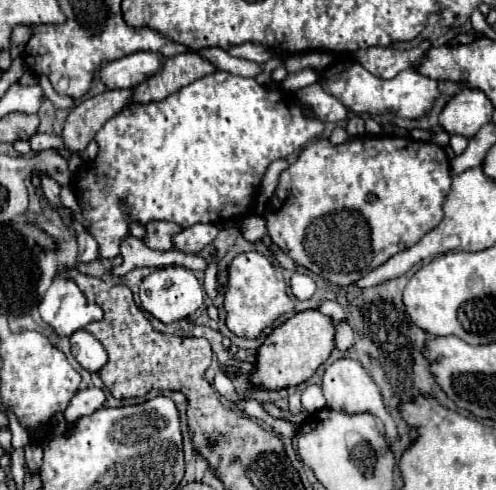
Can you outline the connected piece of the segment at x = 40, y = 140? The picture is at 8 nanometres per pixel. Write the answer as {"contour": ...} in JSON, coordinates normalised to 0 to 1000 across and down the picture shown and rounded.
{"contour":[[[71,273],[63,286],[63,306],[67,310],[83,310],[83,306],[99,306],[99,302],[123,302],[123,318],[131,327],[139,327],[143,310],[131,302],[131,290],[123,286],[123,278],[111,278],[111,273]]]}

